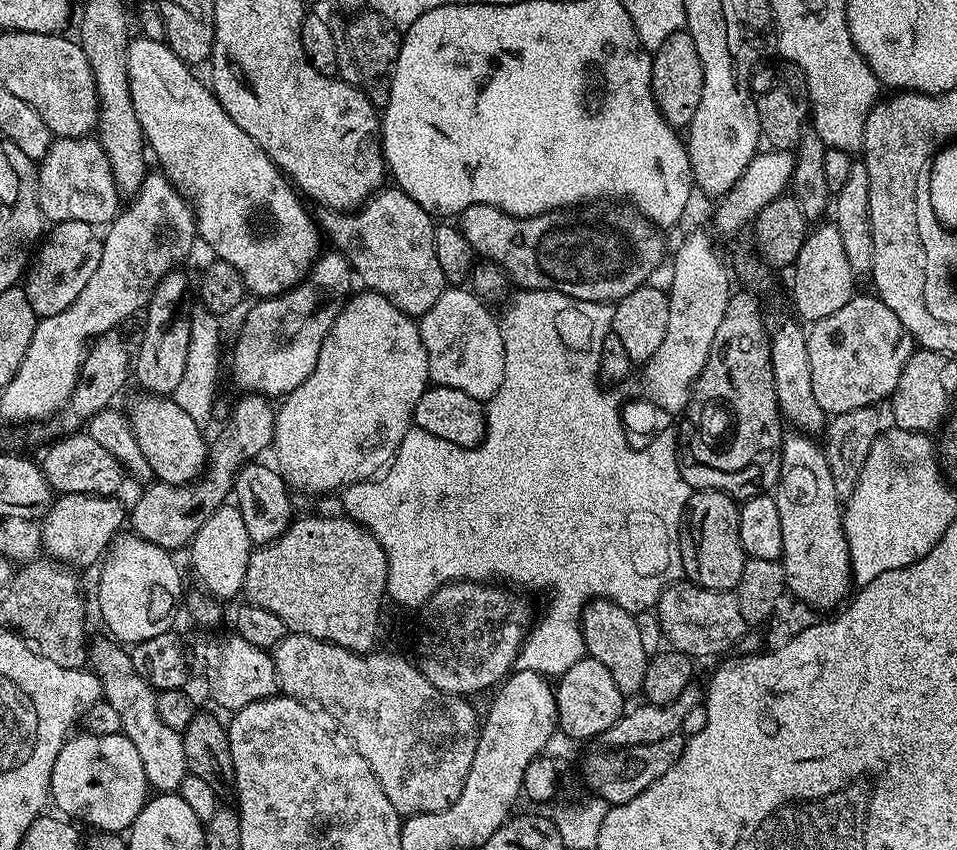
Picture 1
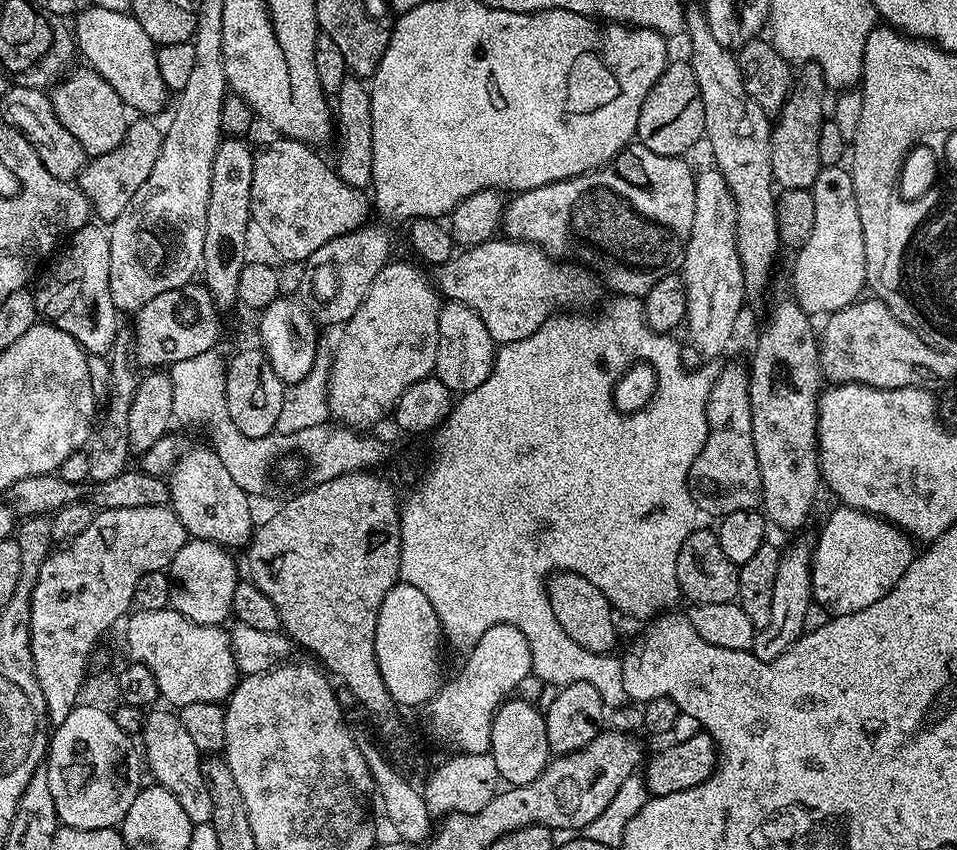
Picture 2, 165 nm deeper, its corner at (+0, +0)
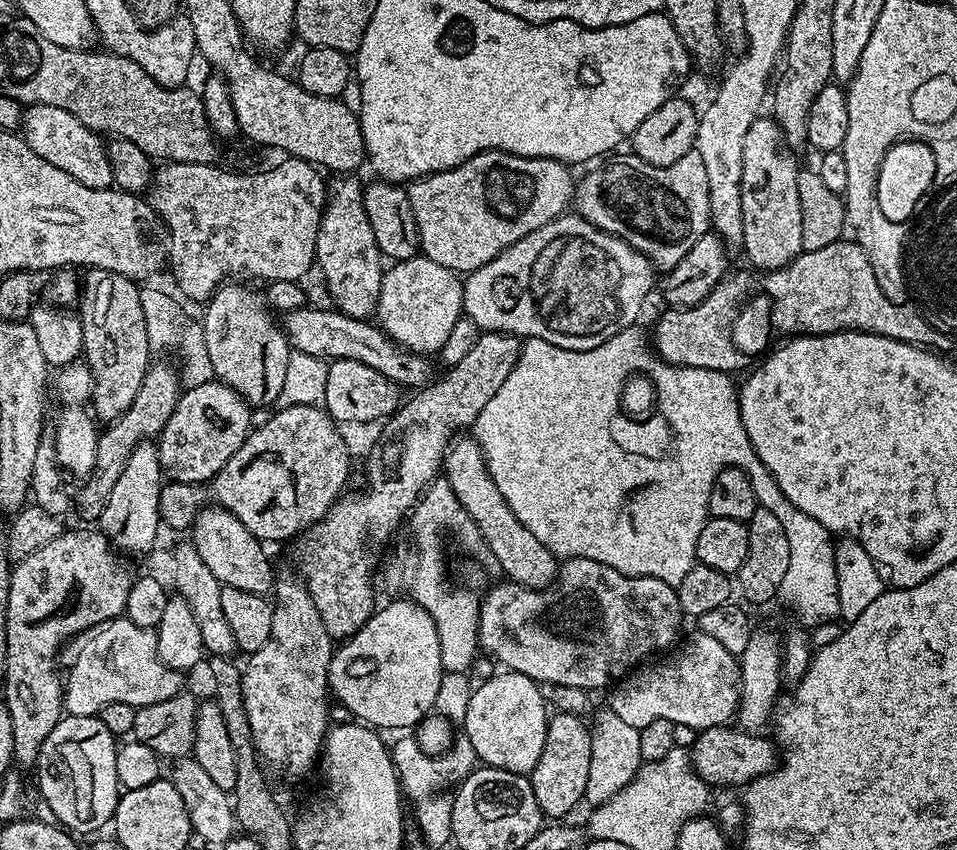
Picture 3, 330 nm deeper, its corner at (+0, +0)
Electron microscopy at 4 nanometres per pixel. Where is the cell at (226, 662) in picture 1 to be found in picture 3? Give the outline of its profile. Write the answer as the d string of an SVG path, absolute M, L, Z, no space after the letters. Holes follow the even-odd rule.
M117 618L99 625L88 638L63 677L67 715L95 717L108 704L125 704L133 710L145 708L154 702L166 702L166 698L174 698L182 691L181 673L168 668L156 657L153 629L138 626L127 618Z

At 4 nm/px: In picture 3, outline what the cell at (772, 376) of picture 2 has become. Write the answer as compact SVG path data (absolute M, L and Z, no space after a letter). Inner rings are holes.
M757 118L746 130L742 150L742 251L761 273L785 268L803 248L802 202L798 194L797 153L788 145L775 119Z

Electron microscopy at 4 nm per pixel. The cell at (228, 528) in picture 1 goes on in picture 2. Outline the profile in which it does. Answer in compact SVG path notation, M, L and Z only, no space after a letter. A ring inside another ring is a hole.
M189 539L178 550L178 554L174 554L172 566L170 569L170 579L172 581L172 598L171 607L182 613L187 620L193 620L196 624L218 624L223 625L224 619L232 616L232 603L234 602L234 590L238 583L236 577L236 560L229 549L215 544L209 540Z

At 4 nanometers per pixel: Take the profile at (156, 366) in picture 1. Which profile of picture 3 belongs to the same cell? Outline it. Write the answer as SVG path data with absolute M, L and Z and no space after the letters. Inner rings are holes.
M141 440L138 446L134 446L134 450L130 450L130 456L122 466L122 474L118 474L118 482L114 482L114 490L110 490L110 498L98 521L99 531L112 541L113 548L124 554L151 550L156 531L162 528L161 487L160 449L152 440Z

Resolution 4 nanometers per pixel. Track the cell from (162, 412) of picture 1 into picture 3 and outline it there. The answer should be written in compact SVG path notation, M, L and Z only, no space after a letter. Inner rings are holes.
M219 506L201 508L192 521L190 535L190 542L198 550L198 558L206 562L220 585L261 594L273 591L274 567L264 553L265 545L254 534L250 534L250 530L246 530L246 526L242 526L242 522L232 512Z

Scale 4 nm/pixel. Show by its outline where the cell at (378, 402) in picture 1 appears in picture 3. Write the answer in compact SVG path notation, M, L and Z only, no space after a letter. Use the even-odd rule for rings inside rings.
M423 254L409 260L397 260L391 267L381 278L381 294L374 313L379 327L394 343L411 352L439 353L446 338L450 338L450 330L454 330L454 322L462 319L464 285L461 277Z

